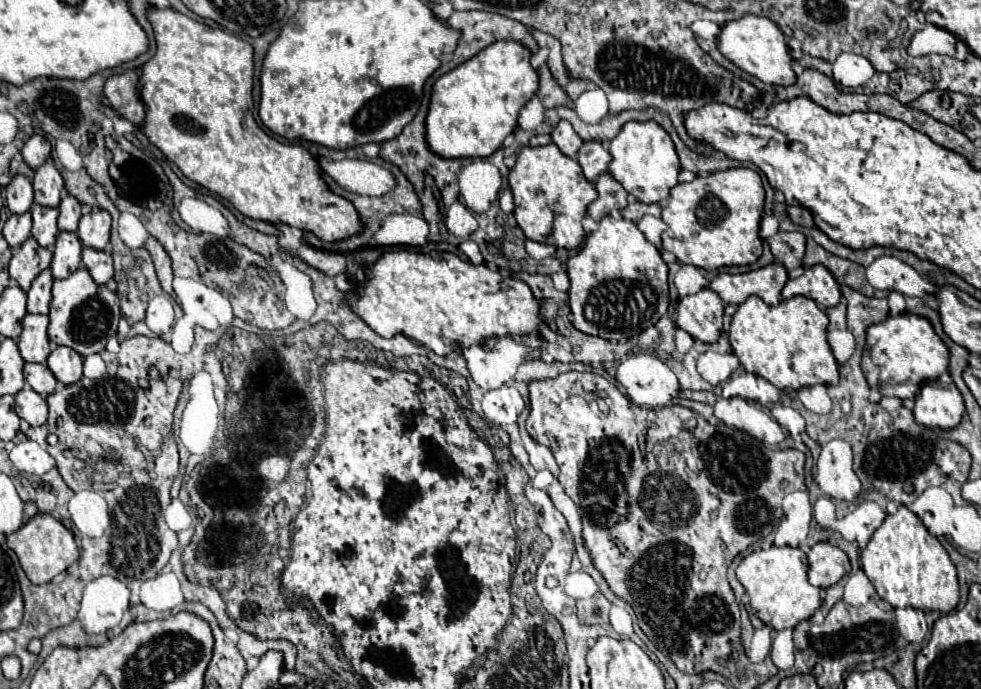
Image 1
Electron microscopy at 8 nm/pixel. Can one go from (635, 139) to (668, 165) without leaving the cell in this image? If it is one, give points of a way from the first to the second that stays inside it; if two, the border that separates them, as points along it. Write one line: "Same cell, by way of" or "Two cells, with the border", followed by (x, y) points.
Same cell, by way of (654, 158)

